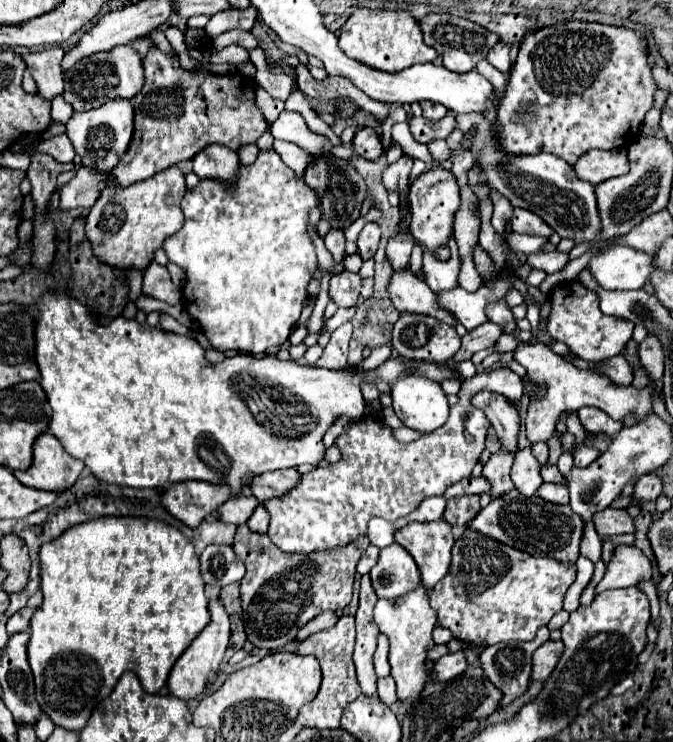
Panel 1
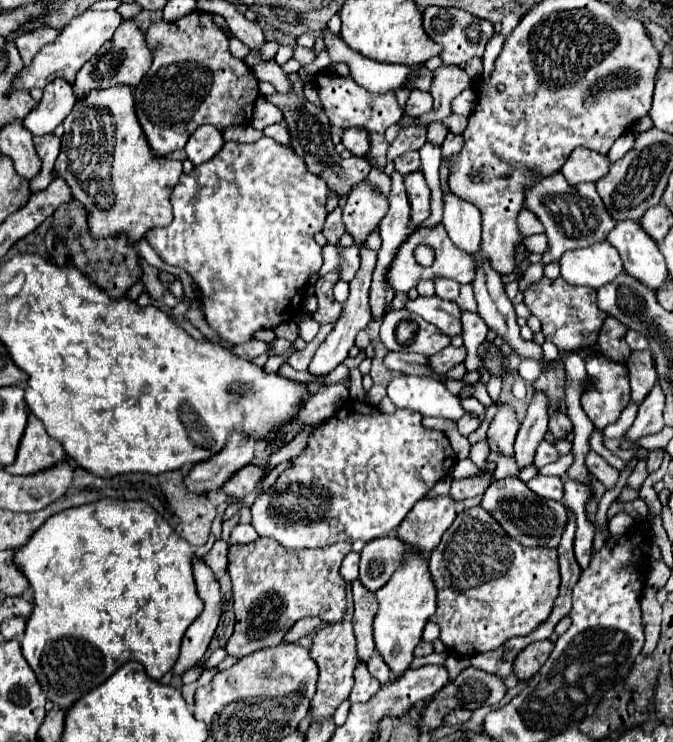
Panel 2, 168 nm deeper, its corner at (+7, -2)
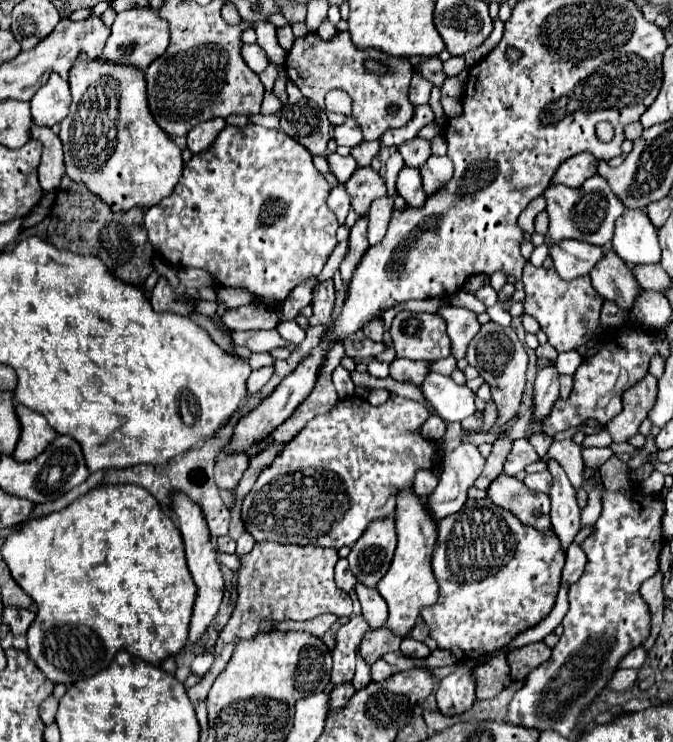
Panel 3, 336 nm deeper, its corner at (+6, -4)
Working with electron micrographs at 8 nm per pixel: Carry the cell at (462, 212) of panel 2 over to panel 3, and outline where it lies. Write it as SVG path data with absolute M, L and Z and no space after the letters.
M430 155L426 165L420 169L420 173L422 173L424 191L430 197L430 195L442 191L446 187L446 183L452 179L452 161L446 155L444 157Z

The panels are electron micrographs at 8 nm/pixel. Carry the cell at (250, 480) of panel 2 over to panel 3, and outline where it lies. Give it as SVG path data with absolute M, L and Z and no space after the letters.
M222 451L216 457L216 469L214 469L216 471L218 489L234 491L246 469L248 469L248 455Z

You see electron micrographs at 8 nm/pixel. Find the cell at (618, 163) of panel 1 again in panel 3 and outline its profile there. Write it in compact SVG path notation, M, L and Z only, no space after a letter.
M590 153L574 155L574 159L566 159L562 167L558 167L552 183L564 183L568 187L580 187L586 179L598 173L598 159Z

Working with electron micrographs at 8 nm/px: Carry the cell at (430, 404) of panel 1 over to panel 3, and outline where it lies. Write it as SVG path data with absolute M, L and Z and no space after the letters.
M428 373L418 389L446 423L464 421L476 411L474 393L466 385L456 385L450 377Z

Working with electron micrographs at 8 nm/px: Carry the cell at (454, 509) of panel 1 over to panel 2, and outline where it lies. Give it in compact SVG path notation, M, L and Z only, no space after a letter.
M487 467L479 469L479 475L475 477L465 477L465 479L455 479L451 485L451 497L455 501L467 499L467 497L475 497L475 495L483 495L485 489L489 487L493 477L493 471Z

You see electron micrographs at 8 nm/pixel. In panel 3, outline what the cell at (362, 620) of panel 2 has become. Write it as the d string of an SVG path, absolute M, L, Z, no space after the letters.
M356 583L356 595L362 605L362 617L366 619L370 629L378 629L386 623L388 617L388 607L386 601L380 597L380 593L372 587L366 587L364 583Z

